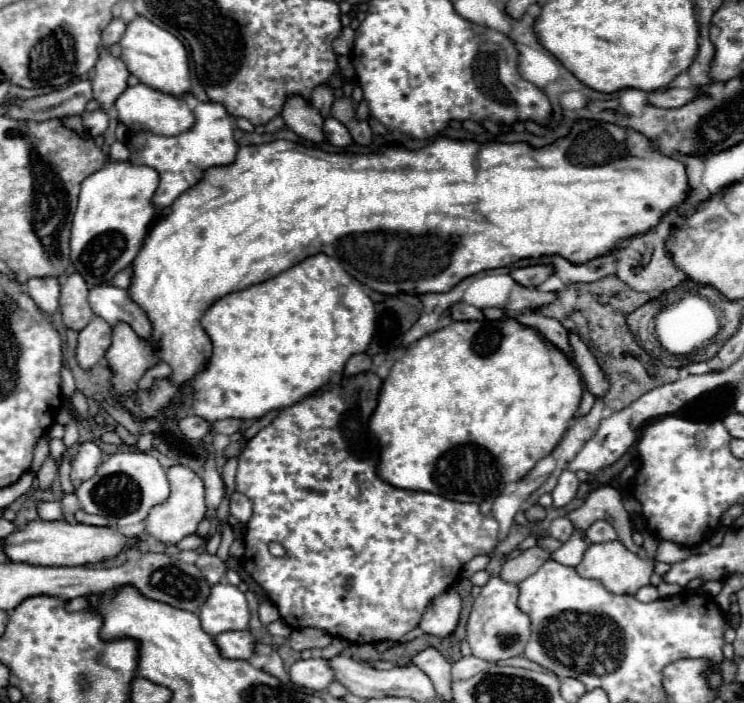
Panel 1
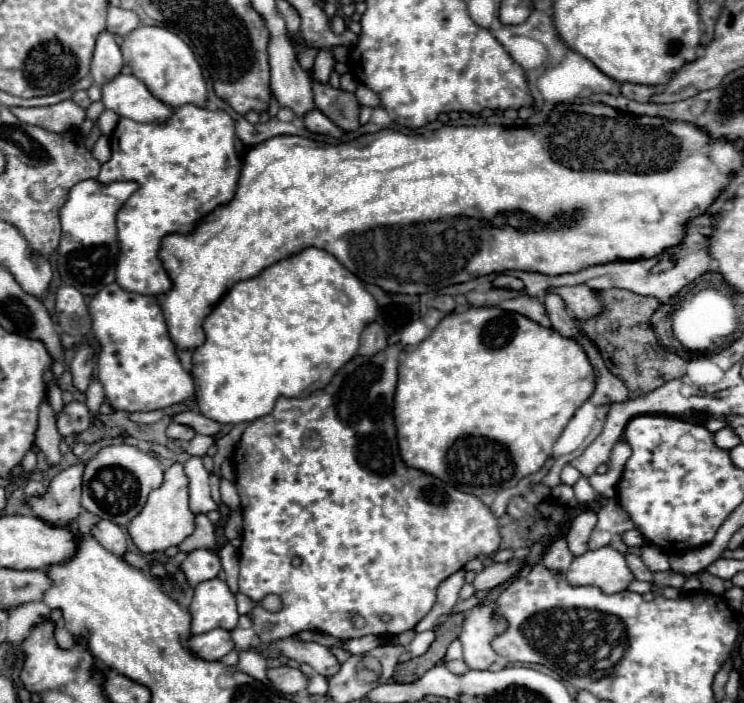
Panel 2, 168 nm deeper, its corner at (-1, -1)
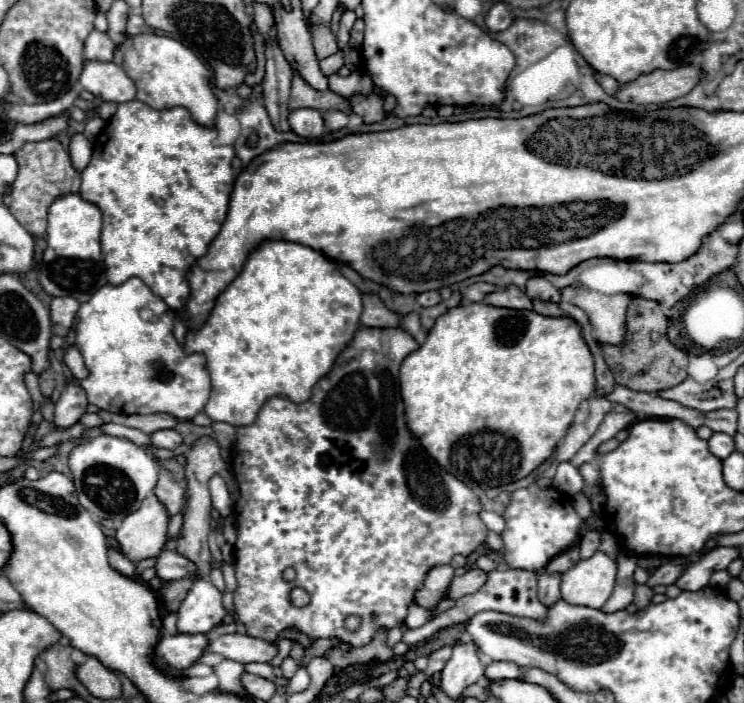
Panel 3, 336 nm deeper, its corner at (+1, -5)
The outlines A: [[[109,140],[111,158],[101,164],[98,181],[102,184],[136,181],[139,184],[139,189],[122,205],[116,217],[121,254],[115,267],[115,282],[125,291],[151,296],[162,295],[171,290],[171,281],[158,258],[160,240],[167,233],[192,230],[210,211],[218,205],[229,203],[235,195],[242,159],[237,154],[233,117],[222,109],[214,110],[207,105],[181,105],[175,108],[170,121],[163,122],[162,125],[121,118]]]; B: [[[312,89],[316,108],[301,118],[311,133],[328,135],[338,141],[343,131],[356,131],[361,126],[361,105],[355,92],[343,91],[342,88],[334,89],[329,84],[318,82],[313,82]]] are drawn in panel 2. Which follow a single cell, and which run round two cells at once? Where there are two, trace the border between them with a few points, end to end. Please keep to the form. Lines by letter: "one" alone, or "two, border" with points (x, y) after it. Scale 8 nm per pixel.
A: one
B: two, border (316, 108), (321, 110), (343, 130)

